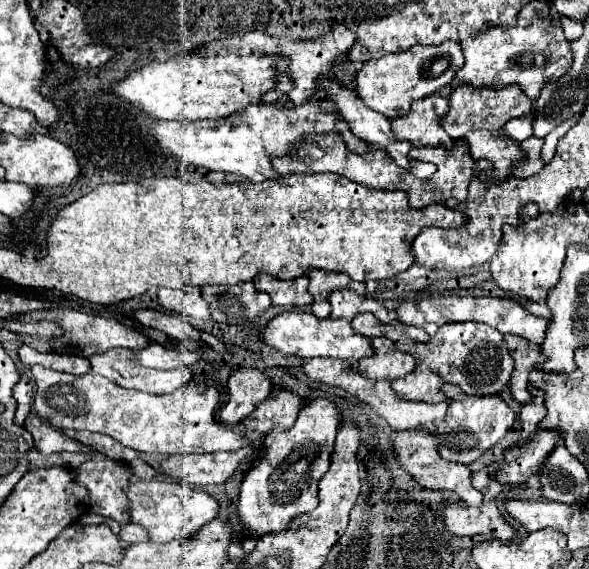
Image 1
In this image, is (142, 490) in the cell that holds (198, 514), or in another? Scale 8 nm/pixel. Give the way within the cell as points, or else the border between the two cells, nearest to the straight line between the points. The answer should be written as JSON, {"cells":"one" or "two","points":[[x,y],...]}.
{"cells":"one","points":[[179,492]]}

